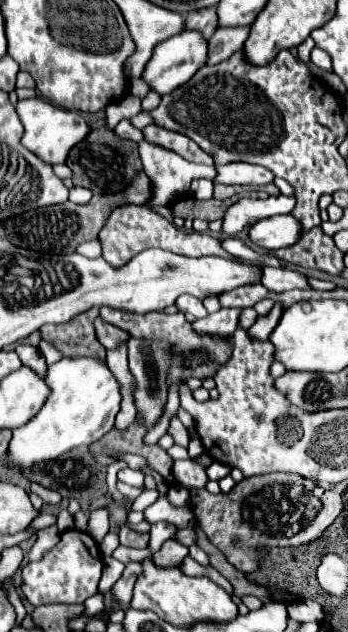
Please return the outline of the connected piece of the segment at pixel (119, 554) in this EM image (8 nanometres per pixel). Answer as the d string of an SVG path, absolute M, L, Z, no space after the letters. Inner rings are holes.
M119 546L119 548L113 552L113 558L115 558L115 560L119 560L119 562L123 562L123 564L143 560L143 558L141 558L141 550L127 548L127 546Z

